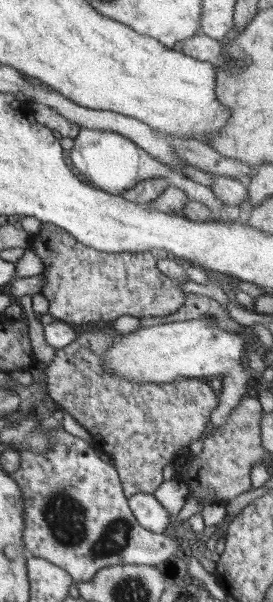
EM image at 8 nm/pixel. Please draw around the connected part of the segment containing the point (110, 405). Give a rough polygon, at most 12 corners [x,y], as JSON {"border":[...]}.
{"border":[[94,330],[43,365],[48,395],[153,494],[218,404],[209,382],[102,368]]}

